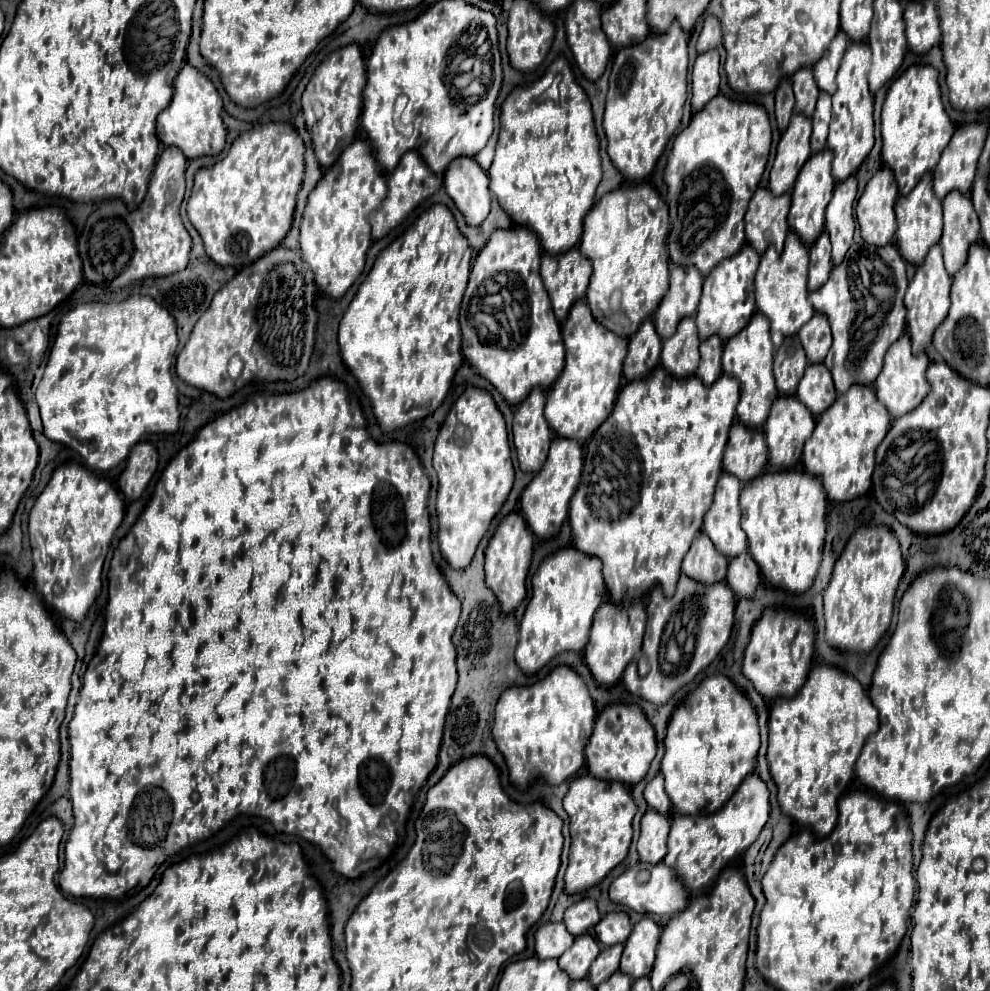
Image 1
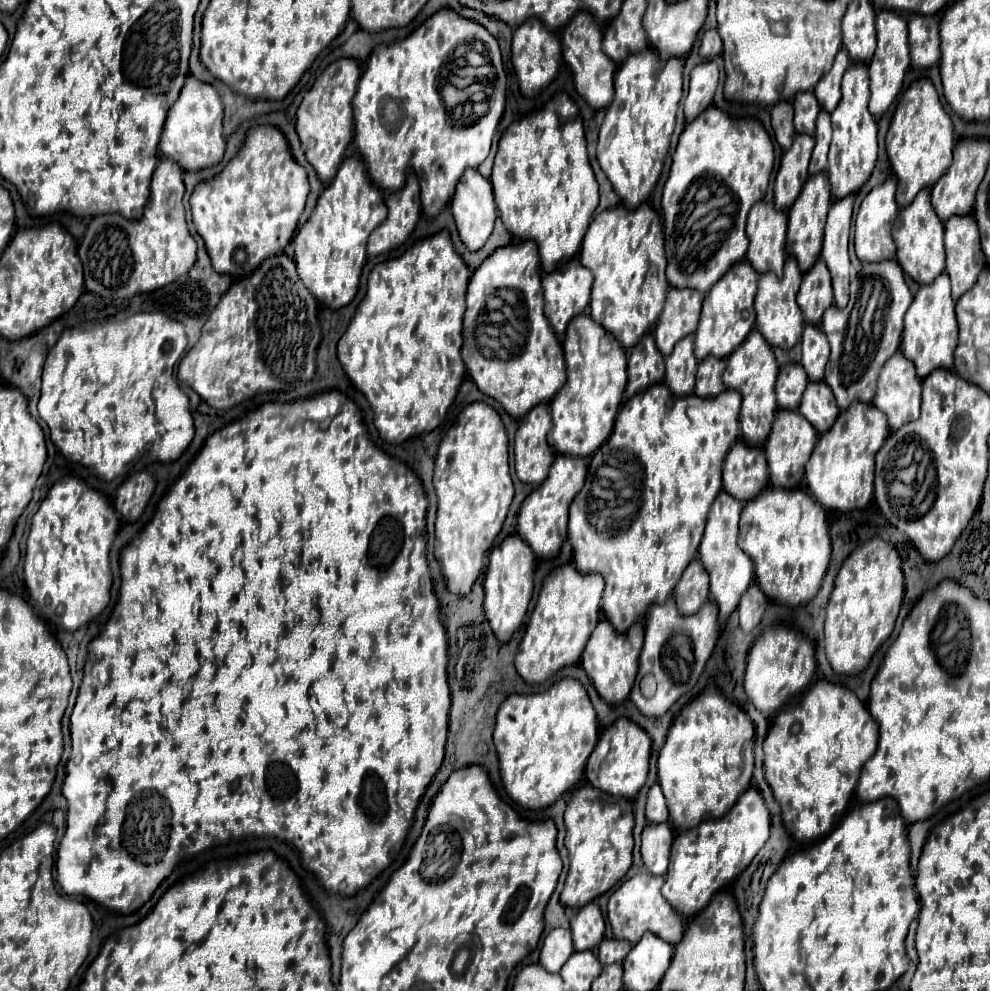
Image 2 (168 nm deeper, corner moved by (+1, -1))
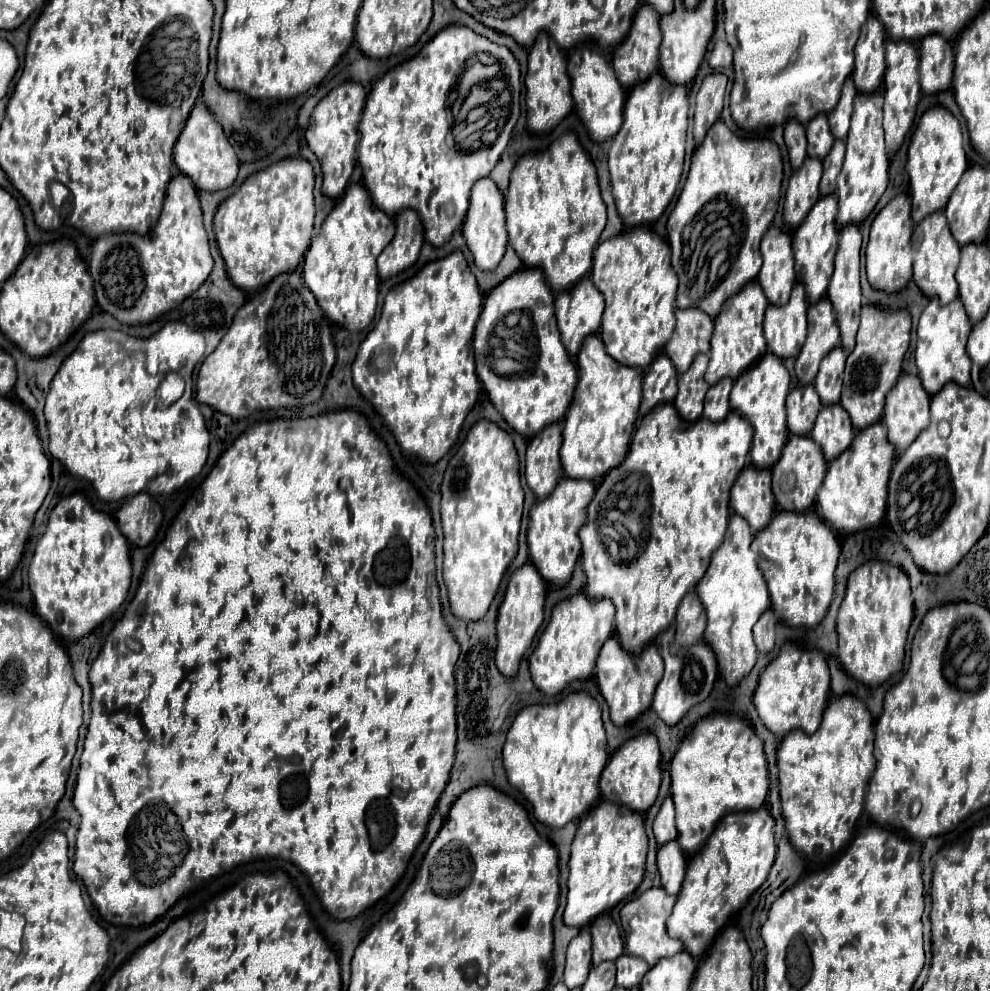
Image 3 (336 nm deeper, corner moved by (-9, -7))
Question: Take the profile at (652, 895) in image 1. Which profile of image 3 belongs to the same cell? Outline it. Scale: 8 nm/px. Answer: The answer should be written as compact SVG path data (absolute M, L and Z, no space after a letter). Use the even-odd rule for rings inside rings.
M651 887L643 891L639 897L627 901L621 909L621 925L625 929L625 947L629 955L637 955L645 959L649 965L655 965L663 957L673 957L675 953L683 951L683 941L669 937L667 933L667 917L671 915L671 909L675 905L677 897L669 895L663 887Z

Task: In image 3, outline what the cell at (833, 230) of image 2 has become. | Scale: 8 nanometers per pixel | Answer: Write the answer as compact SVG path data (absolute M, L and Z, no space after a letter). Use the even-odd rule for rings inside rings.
M845 225L841 229L841 241L839 241L839 249L837 249L837 255L835 255L835 273L833 273L829 289L827 289L827 295L829 295L829 299L831 299L831 303L837 311L845 351L851 351L851 345L855 345L855 333L857 333L857 327L859 327L859 311L861 311L861 305L863 305L861 303L861 299L863 299L861 283L859 283L859 269L861 269L859 251L861 251L859 227L857 225Z

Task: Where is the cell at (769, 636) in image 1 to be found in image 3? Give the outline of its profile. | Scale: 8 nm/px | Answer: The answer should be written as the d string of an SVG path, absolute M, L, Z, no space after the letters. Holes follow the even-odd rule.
M785 643L779 655L761 673L753 703L757 707L761 721L777 737L785 737L791 729L815 733L821 723L823 709L827 705L827 693L829 693L829 667L825 653L817 649L805 651L795 643Z

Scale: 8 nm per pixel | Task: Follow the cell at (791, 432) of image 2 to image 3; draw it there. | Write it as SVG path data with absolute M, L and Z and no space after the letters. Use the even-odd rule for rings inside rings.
M791 435L783 447L781 459L771 469L775 499L779 509L795 509L795 513L803 509L811 509L815 505L815 493L823 483L825 471L827 471L827 461L823 457L823 449L819 449L819 445L809 435L803 437Z

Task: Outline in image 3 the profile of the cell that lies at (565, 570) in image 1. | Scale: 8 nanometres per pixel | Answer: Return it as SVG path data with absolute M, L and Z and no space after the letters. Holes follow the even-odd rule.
M583 591L555 605L551 621L541 633L537 647L529 657L529 671L535 687L545 695L557 695L571 681L593 675L599 649L603 647L605 639L613 633L613 619L615 607L611 605L609 599L591 601L585 597Z

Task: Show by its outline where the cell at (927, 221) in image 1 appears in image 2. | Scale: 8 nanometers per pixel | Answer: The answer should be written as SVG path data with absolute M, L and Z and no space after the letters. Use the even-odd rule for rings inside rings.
M923 189L915 197L915 201L901 211L893 229L893 239L897 245L897 261L903 267L903 271L919 285L933 283L933 279L937 279L937 275L945 271L943 235L945 235L945 227L937 219L937 213L929 203L929 189Z

